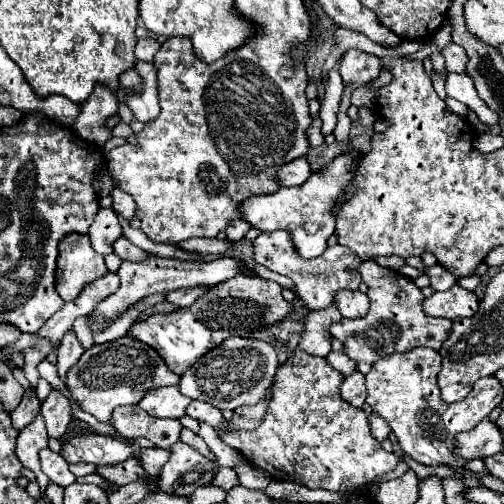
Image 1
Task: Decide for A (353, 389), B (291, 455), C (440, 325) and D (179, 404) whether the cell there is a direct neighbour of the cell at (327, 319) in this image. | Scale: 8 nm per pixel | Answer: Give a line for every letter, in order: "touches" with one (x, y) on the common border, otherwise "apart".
A: apart
B: touches (310, 353)
C: touches (331, 325)
D: apart

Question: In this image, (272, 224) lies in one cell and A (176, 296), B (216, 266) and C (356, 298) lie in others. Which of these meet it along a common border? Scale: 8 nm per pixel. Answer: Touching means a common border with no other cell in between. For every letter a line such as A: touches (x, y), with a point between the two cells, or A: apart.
A: apart
B: apart
C: apart

